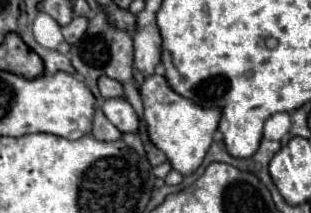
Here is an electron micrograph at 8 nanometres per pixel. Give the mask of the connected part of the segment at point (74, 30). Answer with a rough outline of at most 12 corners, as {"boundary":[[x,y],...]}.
{"boundary":[[75,17],[63,29],[67,43],[75,43],[87,31],[87,17]]}

